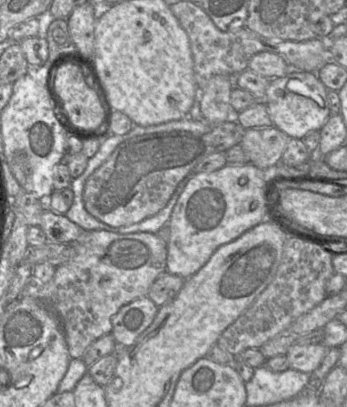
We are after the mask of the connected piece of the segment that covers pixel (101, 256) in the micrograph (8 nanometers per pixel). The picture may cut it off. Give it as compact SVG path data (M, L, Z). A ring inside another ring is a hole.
M95 230L83 233L72 247L73 256L56 268L51 281L42 283L36 281L32 275L20 297L32 297L50 309L61 324L71 359L82 359L93 342L112 332L112 317L119 309L135 299L147 296L153 282L166 271L167 245L154 233L123 235Z

